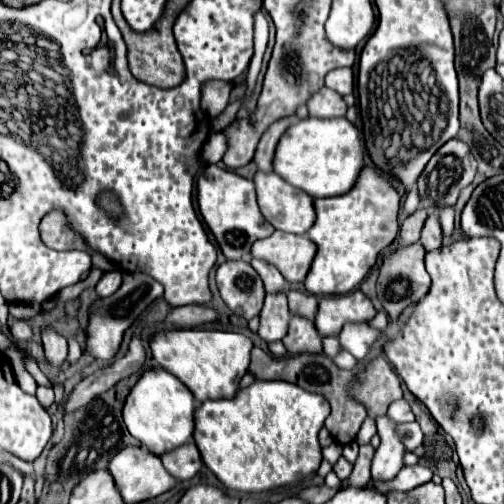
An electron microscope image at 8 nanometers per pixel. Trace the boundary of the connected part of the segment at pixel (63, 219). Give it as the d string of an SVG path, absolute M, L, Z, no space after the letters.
M51 210L43 220L41 220L41 240L53 248L53 250L85 250L93 252L89 244L73 230L69 228L69 218L63 210Z

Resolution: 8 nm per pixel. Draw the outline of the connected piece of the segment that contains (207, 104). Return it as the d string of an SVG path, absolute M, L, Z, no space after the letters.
M211 80L209 84L203 84L201 88L201 108L205 110L205 114L213 120L223 111L229 104L229 96L232 84L221 80Z

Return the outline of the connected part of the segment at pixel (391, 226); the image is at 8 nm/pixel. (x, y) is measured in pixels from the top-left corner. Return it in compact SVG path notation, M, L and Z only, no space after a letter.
M367 164L349 192L333 198L317 198L313 206L315 224L309 228L307 238L315 242L317 254L305 278L305 288L315 296L347 294L363 282L363 278L375 266L377 256L397 236L399 194L387 176L379 174Z

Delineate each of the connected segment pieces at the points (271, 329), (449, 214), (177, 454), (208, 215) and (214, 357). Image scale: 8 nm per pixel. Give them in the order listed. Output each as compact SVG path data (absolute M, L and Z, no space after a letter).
M287 290L277 294L277 296L265 296L265 304L263 304L263 310L259 314L259 332L257 334L267 344L281 340L287 332L291 314L287 308L287 296L285 294L287 294Z
M441 208L439 220L441 220L441 226L443 226L443 234L451 236L451 232L453 232L453 208Z
M193 442L177 446L175 450L161 454L159 458L161 458L165 470L175 480L189 480L201 468L201 456L199 456L199 450L197 450L197 446Z
M207 164L197 178L197 204L207 228L215 236L217 246L227 260L245 258L255 240L267 238L275 230L257 208L253 182L217 164Z
M179 328L179 330L155 332L149 338L149 348L153 360L159 366L177 376L193 392L197 402L205 402L235 396L235 392L239 390L239 380L245 376L249 368L253 342L247 336L235 332Z

